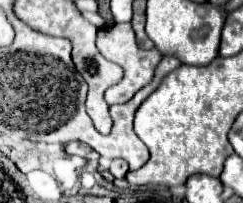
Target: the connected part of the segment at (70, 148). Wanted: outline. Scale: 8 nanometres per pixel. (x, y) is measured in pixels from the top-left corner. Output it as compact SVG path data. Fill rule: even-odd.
M79 141L68 143L65 146L65 152L69 155L79 156L86 161L89 161L91 156L98 156L98 153L93 151L88 144Z

